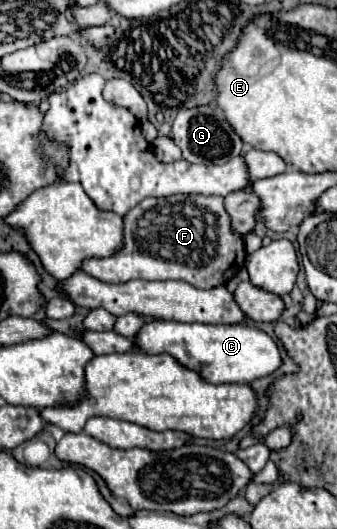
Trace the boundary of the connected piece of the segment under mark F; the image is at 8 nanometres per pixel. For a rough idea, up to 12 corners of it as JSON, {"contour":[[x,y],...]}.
{"contour":[[222,196],[144,198],[102,282],[214,288],[246,250]]}

